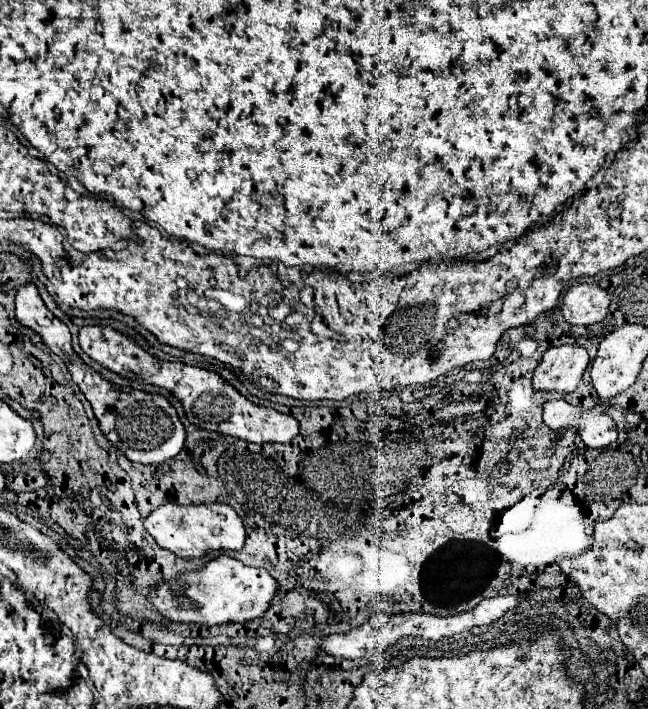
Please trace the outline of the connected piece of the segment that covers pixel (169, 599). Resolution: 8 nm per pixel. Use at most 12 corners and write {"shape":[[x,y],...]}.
{"shape":[[226,554],[146,598],[168,622],[260,618],[276,580]]}

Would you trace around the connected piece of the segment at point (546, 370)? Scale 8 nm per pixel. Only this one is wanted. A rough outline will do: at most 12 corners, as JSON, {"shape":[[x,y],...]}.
{"shape":[[552,346],[534,388],[572,392],[588,366],[580,346]]}

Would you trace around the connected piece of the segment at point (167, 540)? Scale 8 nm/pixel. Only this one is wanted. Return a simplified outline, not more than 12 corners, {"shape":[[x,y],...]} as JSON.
{"shape":[[166,502],[144,518],[158,546],[182,558],[240,550],[228,504]]}

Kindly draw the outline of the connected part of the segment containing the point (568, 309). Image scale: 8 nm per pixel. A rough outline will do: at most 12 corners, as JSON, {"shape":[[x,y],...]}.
{"shape":[[572,284],[564,296],[570,324],[596,324],[610,298],[598,284]]}

